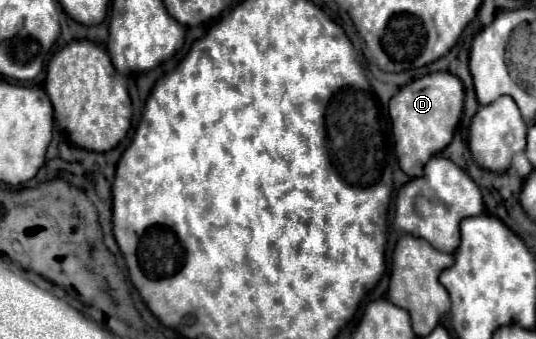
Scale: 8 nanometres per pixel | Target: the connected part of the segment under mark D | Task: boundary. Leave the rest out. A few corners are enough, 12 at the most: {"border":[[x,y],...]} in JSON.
{"border":[[456,75],[400,87],[390,119],[400,169],[422,177],[455,134]]}

